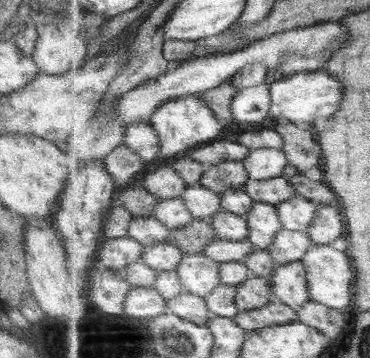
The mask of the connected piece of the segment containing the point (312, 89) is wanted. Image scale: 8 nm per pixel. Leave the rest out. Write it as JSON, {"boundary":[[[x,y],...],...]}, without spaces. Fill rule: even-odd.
{"boundary":[[[328,70],[301,72],[274,82],[271,93],[273,105],[270,117],[307,127],[318,118],[330,118],[337,114],[345,99],[345,84]]]}

